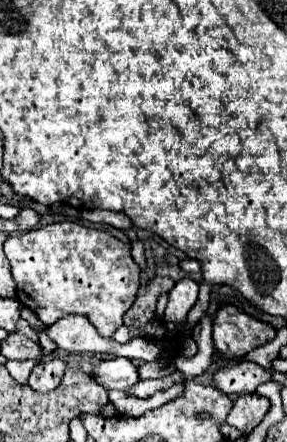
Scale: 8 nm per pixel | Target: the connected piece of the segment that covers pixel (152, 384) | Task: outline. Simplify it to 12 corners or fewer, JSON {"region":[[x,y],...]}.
{"region":[[179,371],[165,379],[137,383],[129,395],[149,399],[157,391],[183,381]]}

